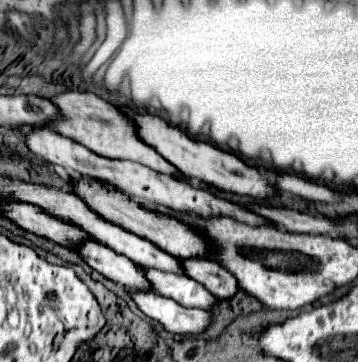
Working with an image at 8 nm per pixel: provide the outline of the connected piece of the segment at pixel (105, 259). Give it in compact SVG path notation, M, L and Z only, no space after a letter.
M93 240L81 244L77 248L77 252L83 256L83 260L93 270L103 274L107 280L117 282L117 284L125 286L131 292L151 290L151 284L149 284L143 268L137 266L135 262L127 260L127 256L119 256L111 248L103 246L99 242L93 242Z

